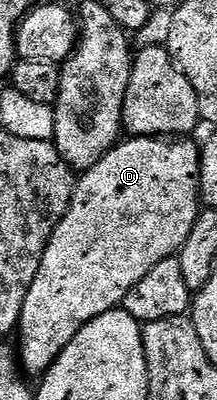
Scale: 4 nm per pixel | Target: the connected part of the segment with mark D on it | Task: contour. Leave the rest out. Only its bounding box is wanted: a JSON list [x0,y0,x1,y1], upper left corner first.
[17,136,201,376]

